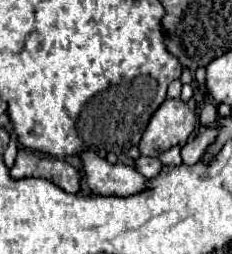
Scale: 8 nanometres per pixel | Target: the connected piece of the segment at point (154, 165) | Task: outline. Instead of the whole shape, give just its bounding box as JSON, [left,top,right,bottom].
[134,156,162,178]

